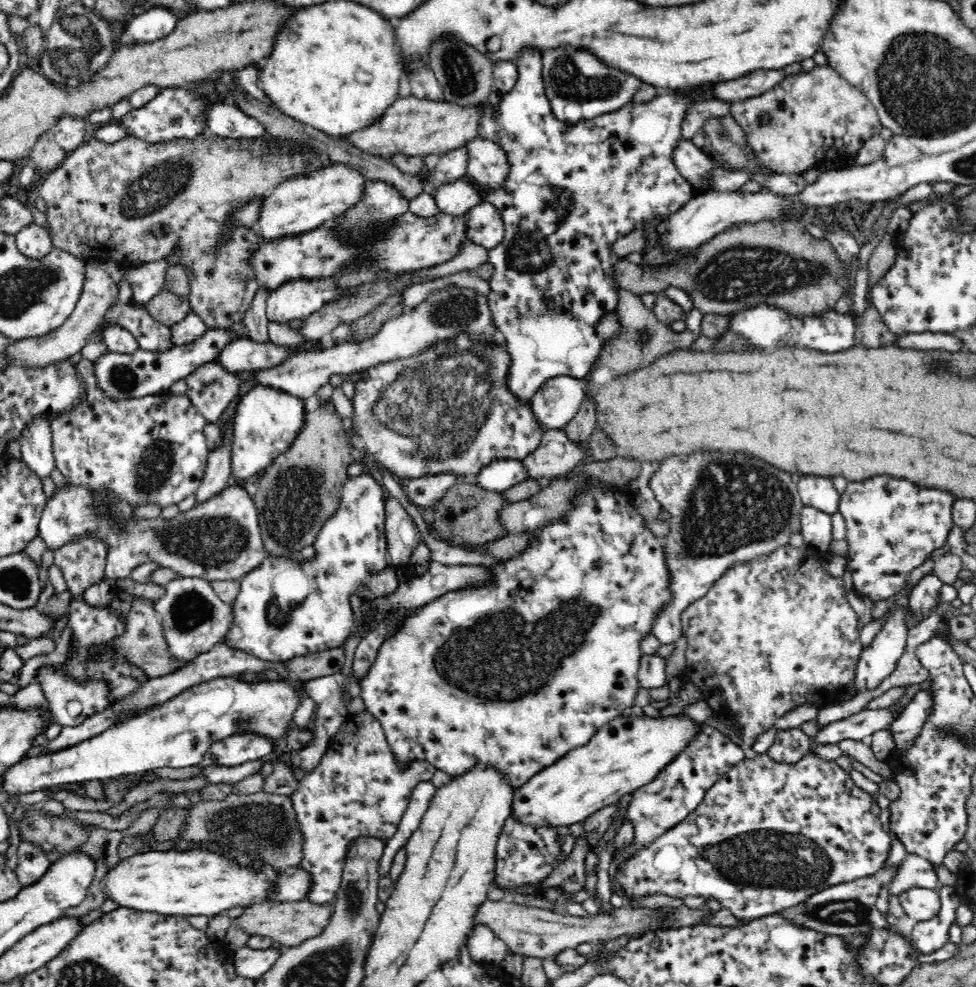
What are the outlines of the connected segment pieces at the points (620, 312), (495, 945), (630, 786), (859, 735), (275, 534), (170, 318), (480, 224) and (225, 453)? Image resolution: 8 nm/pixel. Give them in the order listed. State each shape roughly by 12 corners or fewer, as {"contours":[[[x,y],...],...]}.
{"contours":[[[619,290],[620,334],[603,341],[596,369],[621,377],[695,339],[673,332],[641,295]],[[475,924],[466,946],[473,962],[501,963],[509,948]],[[686,716],[616,717],[515,788],[512,817],[569,827],[692,740]],[[887,709],[861,710],[826,724],[810,750],[842,740],[866,740],[895,720]],[[331,402],[256,481],[267,556],[316,542],[355,463]],[[166,288],[147,309],[169,327],[194,313],[188,298]],[[482,201],[467,213],[467,238],[488,251],[504,240],[503,218]],[[233,415],[220,443],[210,450],[197,502],[214,497],[230,484]]]}

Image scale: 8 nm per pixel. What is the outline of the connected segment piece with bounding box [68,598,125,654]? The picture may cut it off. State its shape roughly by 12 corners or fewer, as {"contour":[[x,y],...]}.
{"contour":[[80,598],[70,604],[68,628],[78,652],[104,646],[124,632],[125,619]]}

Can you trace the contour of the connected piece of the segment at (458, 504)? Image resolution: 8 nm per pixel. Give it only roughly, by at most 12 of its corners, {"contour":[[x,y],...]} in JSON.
{"contour":[[474,482],[436,500],[432,527],[457,542],[491,543],[509,534],[508,501]]}

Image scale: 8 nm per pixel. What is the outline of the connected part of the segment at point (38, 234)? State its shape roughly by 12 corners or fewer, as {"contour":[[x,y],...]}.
{"contour":[[35,222],[15,234],[18,251],[32,259],[53,250],[48,232]]}

